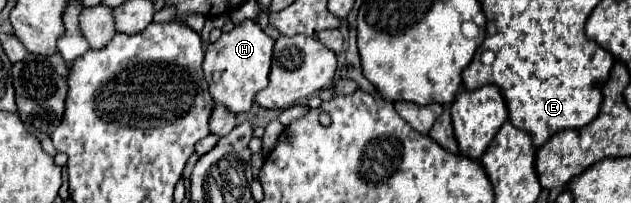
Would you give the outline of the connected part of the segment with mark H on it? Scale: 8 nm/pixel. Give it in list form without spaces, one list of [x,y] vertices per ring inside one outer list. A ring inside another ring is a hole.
[[[245,20],[231,32],[223,34],[217,42],[209,44],[203,58],[203,72],[213,102],[223,104],[233,114],[245,114],[253,106],[255,94],[269,82],[267,76],[271,70],[273,44],[275,40],[271,40],[253,20]]]

